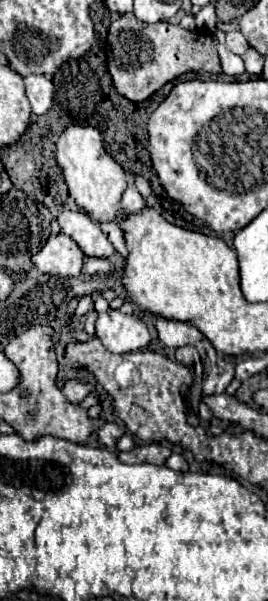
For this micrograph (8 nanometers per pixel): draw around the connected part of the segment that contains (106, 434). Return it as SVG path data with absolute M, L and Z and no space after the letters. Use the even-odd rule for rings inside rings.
M102 423L98 429L98 443L108 447L108 449L114 449L116 447L116 441L122 437L122 427L118 427L116 423Z

